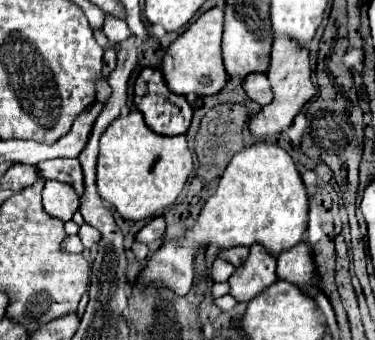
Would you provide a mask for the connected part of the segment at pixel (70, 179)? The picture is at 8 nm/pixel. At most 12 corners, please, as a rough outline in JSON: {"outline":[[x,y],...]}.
{"outline":[[50,159],[36,165],[42,179],[64,181],[84,195],[78,159]]}

